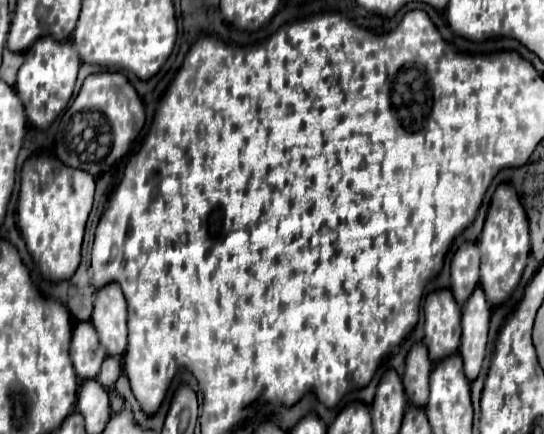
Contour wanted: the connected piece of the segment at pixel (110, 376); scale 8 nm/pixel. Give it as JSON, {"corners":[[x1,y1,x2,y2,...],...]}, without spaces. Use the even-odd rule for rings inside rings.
{"corners":[[108,356,108,358,104,360,104,366,100,368,100,374,98,374,96,380,98,380,106,390,110,390,110,388,114,386,116,378,120,376,120,372,122,372,120,358,112,358,112,356]]}

